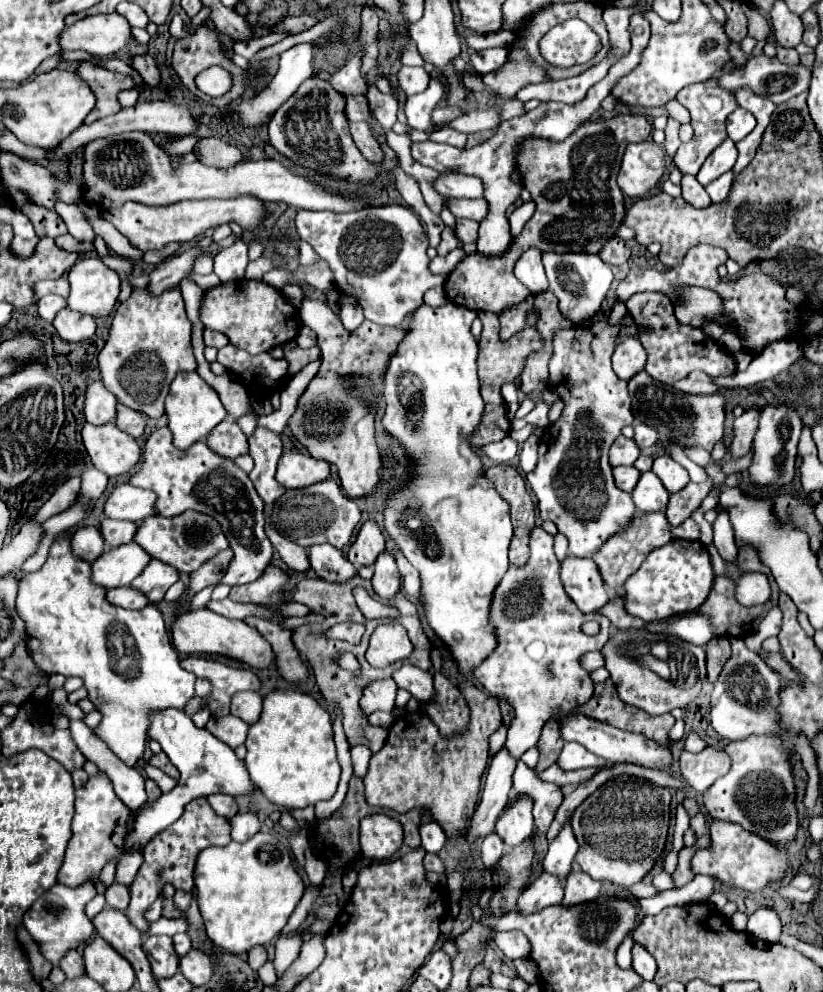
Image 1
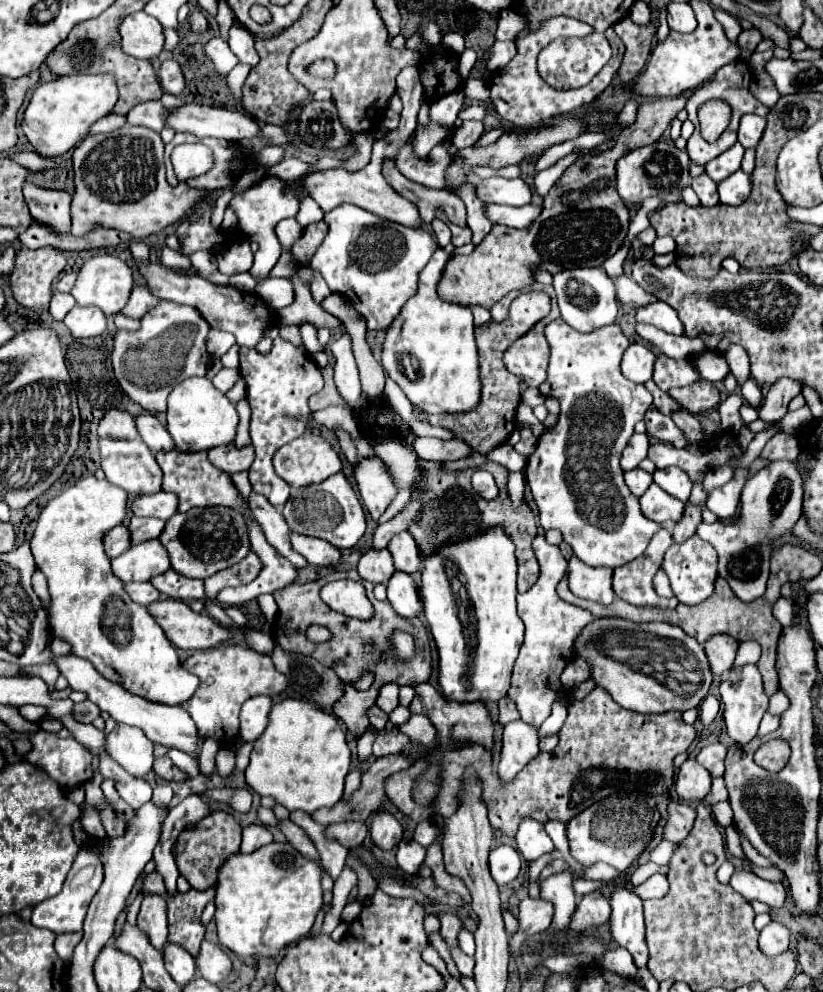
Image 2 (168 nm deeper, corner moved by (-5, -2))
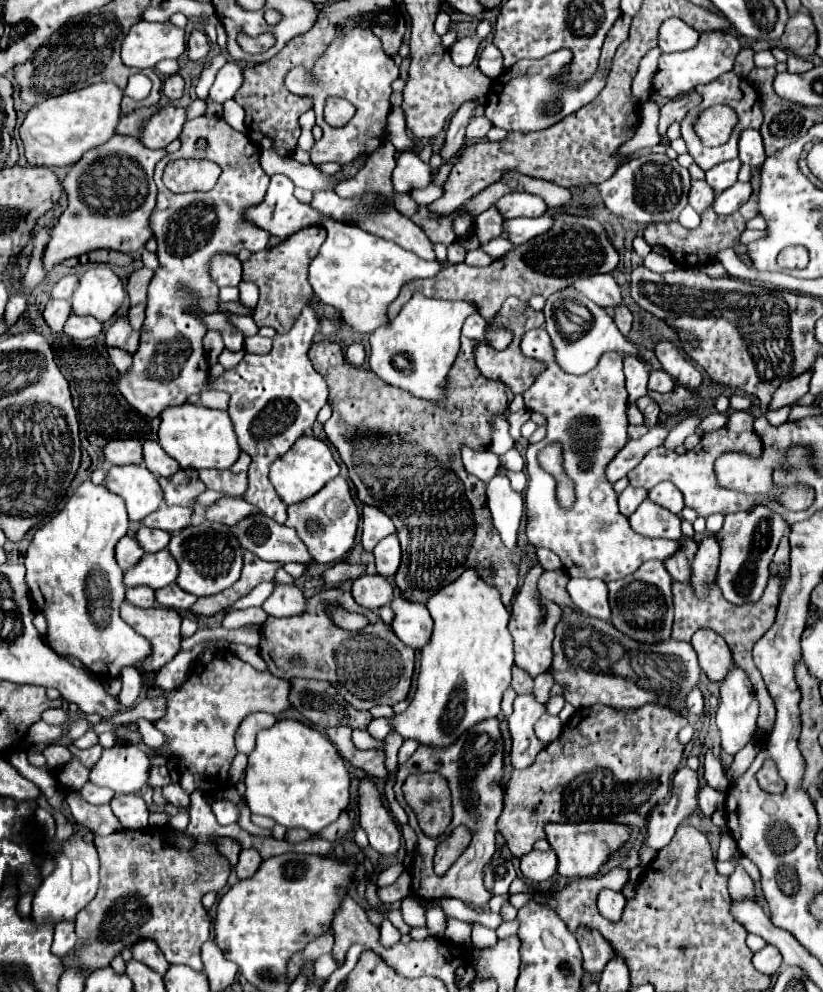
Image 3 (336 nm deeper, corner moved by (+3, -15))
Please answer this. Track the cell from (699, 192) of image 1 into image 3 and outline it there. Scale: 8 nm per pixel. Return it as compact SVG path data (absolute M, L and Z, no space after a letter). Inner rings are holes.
M692 181L692 189L688 195L688 203L696 213L702 213L708 209L714 201L714 189L706 181Z

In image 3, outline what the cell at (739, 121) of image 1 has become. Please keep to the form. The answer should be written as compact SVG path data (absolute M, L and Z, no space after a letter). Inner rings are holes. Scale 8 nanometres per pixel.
M746 129L742 131L740 137L740 161L752 167L760 167L766 159L764 145L762 145L762 135L756 129Z

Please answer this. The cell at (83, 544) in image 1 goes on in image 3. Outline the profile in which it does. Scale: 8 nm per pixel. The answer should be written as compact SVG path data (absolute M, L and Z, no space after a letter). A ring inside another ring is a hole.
M122 537L116 545L116 561L124 571L128 571L132 565L136 565L144 557L144 553L146 551L132 537Z

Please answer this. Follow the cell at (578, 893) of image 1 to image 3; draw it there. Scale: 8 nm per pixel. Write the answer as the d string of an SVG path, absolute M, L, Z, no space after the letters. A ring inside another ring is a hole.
M580 927L580 931L576 931L576 939L578 939L580 949L582 949L584 971L602 973L606 963L614 955L612 947L608 947L608 941L598 931L590 931L586 927Z

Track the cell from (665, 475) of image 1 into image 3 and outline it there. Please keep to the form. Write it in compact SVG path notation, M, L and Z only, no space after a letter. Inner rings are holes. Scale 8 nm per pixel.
M660 483L654 489L650 489L648 499L666 507L672 513L680 513L684 507L684 499L680 495L680 491L676 487L672 487L672 483Z

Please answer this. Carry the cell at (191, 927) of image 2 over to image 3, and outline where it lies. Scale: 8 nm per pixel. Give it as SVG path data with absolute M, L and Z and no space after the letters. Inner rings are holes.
M194 791L192 795L192 803L190 803L190 827L186 827L184 831L176 831L172 827L164 827L164 829L154 829L154 827L146 827L146 829L120 829L112 835L106 837L96 837L96 849L100 853L100 889L96 893L96 897L92 899L92 903L88 903L88 907L84 907L78 915L76 915L76 935L78 935L78 943L76 947L64 957L64 965L66 967L74 967L74 969L84 969L88 973L108 967L110 961L122 953L122 949L130 949L134 943L142 941L142 939L152 939L156 941L156 945L160 947L160 951L164 953L164 957L168 959L168 963L178 965L190 965L196 971L202 971L202 961L200 961L200 943L204 943L210 937L210 917L208 911L202 905L202 895L208 891L220 891L230 875L230 865L228 861L220 855L218 847L212 843L214 837L234 837L242 849L256 849L262 859L272 857L272 847L274 847L274 855L282 855L288 851L294 853L330 853L332 843L326 839L308 839L296 845L278 841L274 837L256 837L250 835L246 831L242 831L236 823L230 827L222 827L210 805L204 799L202 791ZM184 833L188 837L194 839L194 847L192 849L178 849L174 841L168 839L168 835L178 835Z

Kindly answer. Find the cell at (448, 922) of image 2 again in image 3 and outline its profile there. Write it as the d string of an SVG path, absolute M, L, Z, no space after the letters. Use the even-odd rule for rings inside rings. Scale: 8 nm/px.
M408 895L408 897L402 899L402 915L404 915L404 921L410 927L422 927L422 925L426 925L426 921L424 921L424 909L422 909L420 901L414 899L414 895Z

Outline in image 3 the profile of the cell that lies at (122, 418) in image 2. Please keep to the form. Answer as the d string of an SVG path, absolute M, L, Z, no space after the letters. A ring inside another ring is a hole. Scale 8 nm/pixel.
M114 439L104 447L106 461L112 465L140 465L142 463L142 443L134 439Z

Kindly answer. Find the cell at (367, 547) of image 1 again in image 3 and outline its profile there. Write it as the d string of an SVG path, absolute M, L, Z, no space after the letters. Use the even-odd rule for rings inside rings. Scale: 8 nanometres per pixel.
M362 575L352 585L352 597L358 605L370 611L378 611L384 605L390 605L394 599L394 585L384 577L376 575Z

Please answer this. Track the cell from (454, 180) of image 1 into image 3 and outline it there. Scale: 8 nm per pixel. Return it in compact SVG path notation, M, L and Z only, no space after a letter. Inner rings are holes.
M508 193L496 203L498 211L504 215L504 219L514 219L518 217L540 217L548 211L548 205L530 193Z

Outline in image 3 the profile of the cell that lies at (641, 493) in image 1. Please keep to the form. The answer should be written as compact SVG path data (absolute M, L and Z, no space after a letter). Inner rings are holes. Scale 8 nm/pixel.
M646 499L630 517L630 527L642 537L664 537L664 539L680 539L680 517L672 515L668 509Z

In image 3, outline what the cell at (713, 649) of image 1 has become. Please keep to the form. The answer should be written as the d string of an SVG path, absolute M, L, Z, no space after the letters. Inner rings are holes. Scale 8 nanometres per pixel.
M698 629L692 637L692 645L698 653L698 661L700 661L700 669L708 675L710 681L720 681L724 679L724 675L732 669L734 661L732 661L732 653L726 645L726 641L716 635L716 631L712 629Z

